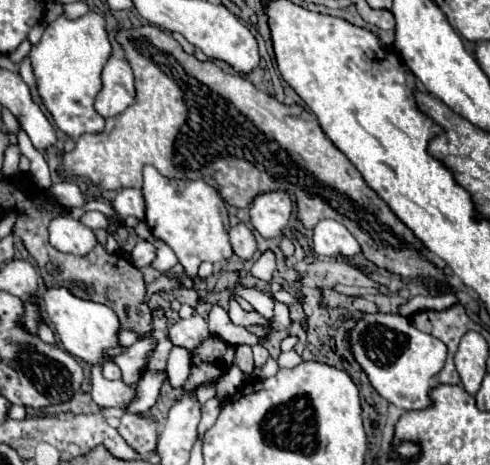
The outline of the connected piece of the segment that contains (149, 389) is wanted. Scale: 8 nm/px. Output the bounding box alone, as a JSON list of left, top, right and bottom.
[128,371,166,415]

